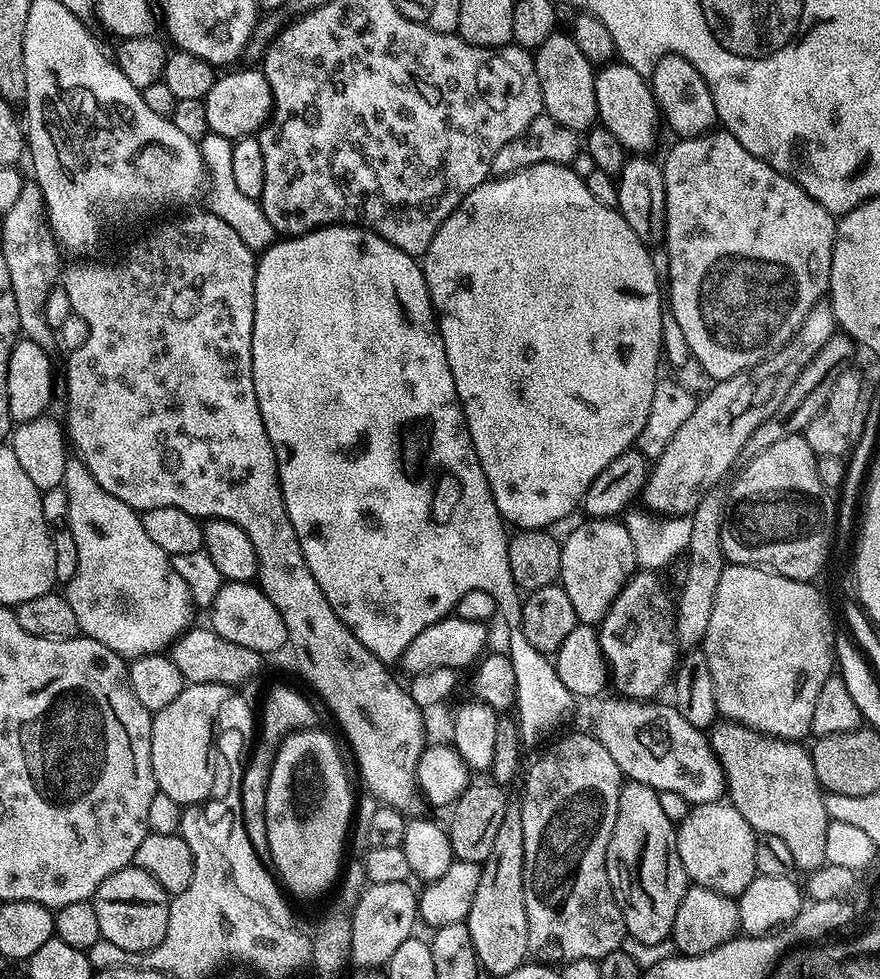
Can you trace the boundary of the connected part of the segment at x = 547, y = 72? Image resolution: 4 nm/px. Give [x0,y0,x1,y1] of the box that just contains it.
[534,30,598,134]

